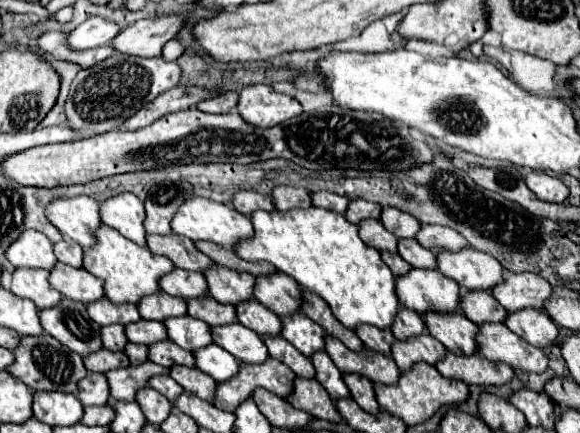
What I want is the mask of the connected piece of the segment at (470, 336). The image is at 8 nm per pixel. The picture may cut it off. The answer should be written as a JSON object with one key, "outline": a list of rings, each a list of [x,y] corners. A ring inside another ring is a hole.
{"outline":[[[462,313],[458,315],[424,315],[428,333],[436,337],[448,351],[456,355],[478,353],[478,325],[470,323]]]}

